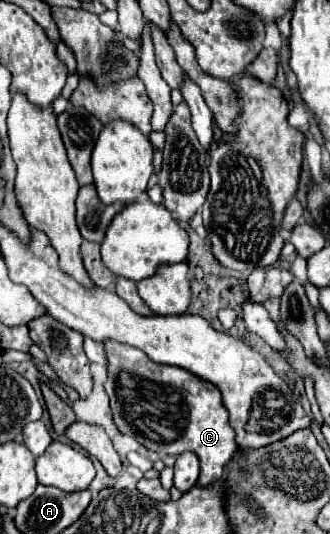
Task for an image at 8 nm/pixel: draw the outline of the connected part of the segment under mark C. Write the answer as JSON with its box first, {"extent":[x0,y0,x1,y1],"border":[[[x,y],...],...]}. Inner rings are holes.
{"extent":[106,340,236,486],"border":[[[106,340],[106,352],[106,392],[118,430],[158,454],[194,452],[200,458],[200,486],[224,478],[224,468],[236,450],[236,440],[220,390],[184,368],[154,364],[142,350],[132,350],[118,342]]]}

